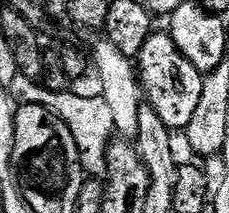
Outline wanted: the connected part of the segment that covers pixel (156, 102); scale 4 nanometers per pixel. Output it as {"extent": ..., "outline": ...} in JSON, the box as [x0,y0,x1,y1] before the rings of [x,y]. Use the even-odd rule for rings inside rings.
{"extent":[137,32,204,132],"outline":[[[153,32],[137,59],[140,85],[146,103],[161,117],[161,122],[173,132],[184,131],[193,120],[198,101],[201,100],[201,88],[204,75],[197,72],[193,64],[181,55],[181,52],[168,33]]]}

